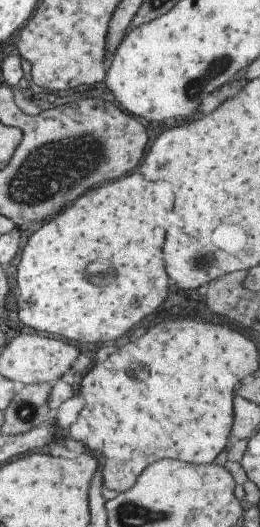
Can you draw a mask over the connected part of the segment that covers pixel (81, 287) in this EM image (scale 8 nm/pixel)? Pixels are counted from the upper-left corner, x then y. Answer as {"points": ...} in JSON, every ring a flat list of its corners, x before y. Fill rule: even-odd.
{"points":[[130,174,124,178,118,178,114,182,106,182,104,186,92,188,90,192,82,194,78,200,74,200,70,205,55,214,53,217,42,222,42,226,32,232,32,235,26,240,22,252,20,252,20,260,16,266,16,312,18,320,26,327,34,328,40,332,48,332,50,336,58,336,64,340,74,340,79,343,97,343,104,349,107,349,109,341,126,334,134,324,138,324,146,314,152,314,162,300,166,299,170,280,164,274,164,254,162,246,164,246,164,230,168,230,168,226,172,222,176,222,176,218,172,218,172,202,176,202,176,196,172,196,172,186,168,186,168,182,164,182,164,178,156,178,156,182,148,182,148,178,144,178,144,174]]}

